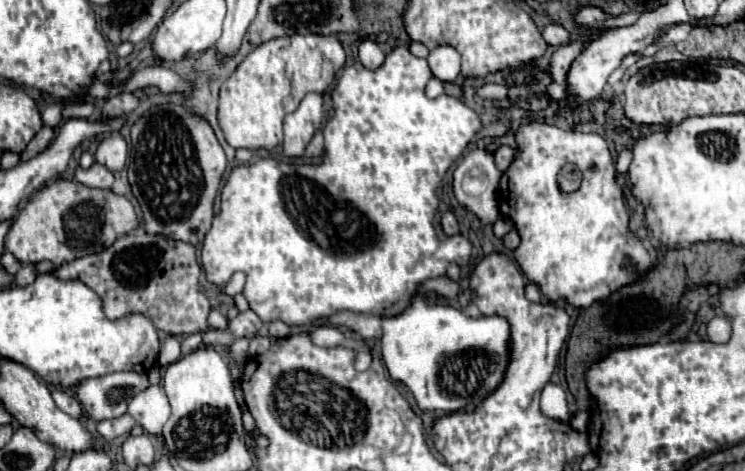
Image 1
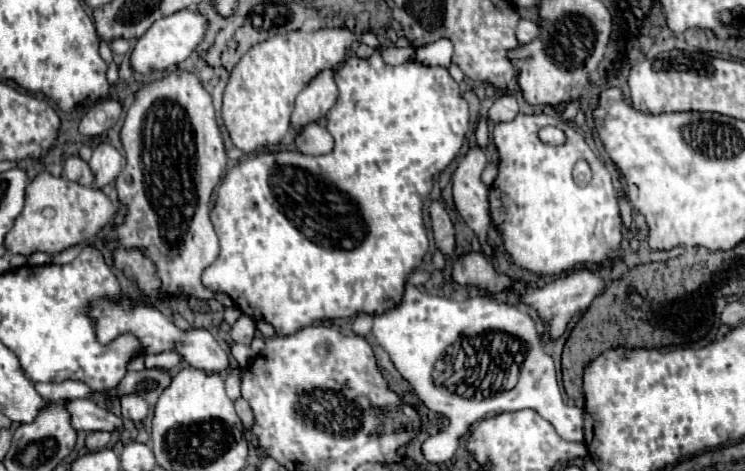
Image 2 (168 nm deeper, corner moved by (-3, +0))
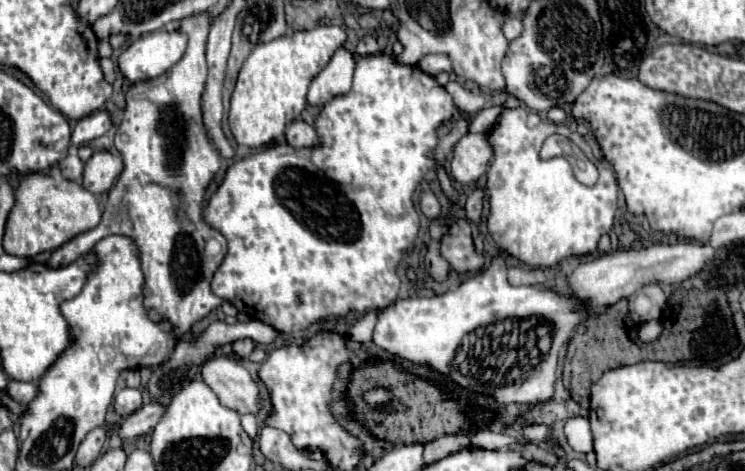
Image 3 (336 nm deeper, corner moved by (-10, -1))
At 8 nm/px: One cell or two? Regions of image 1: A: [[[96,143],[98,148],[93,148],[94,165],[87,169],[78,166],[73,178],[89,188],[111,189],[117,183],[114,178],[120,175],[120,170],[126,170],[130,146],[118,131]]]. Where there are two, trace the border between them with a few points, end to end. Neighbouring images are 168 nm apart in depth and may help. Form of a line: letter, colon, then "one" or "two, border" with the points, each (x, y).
A: two, border (95, 162), (100, 163), (117, 174)

